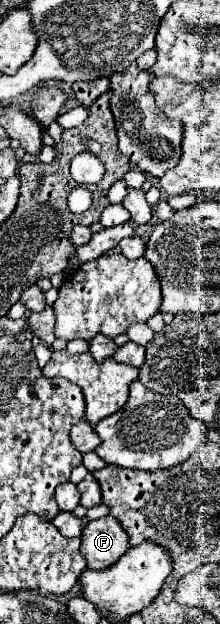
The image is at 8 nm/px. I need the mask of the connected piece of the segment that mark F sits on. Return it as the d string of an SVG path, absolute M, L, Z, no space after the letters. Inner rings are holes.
M111 515L89 521L83 529L81 541L81 555L85 555L89 569L107 569L129 549L125 529L121 529Z

